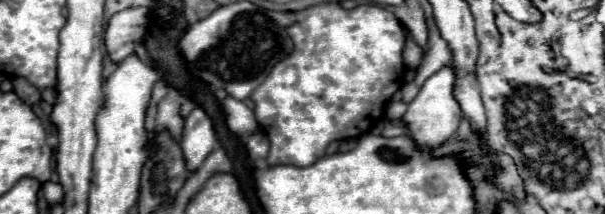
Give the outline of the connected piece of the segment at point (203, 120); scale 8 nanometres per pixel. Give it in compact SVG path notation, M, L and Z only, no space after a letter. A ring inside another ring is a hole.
M197 106L185 120L183 136L181 136L181 148L183 148L183 156L185 156L185 166L189 172L199 170L199 166L213 152L215 142L217 140L215 140L213 124L211 124L207 112Z

